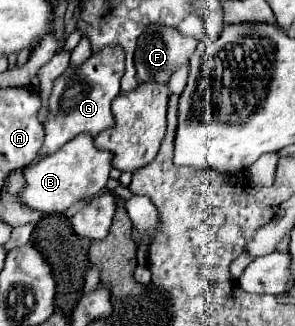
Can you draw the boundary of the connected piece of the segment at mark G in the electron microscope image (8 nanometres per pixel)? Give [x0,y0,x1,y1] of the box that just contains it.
[40,47,124,153]

